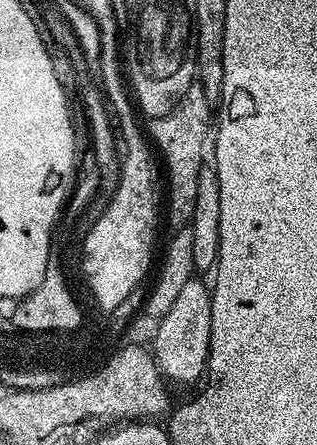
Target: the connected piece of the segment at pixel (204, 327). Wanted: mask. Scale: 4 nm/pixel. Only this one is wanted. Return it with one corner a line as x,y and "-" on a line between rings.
195,276
180,288
172,308
163,318
157,319
158,331
154,334
152,353
154,363
167,383
175,382
178,386
190,386
198,377
207,373
206,361
210,355
210,337
212,336
212,300
211,287
206,286

